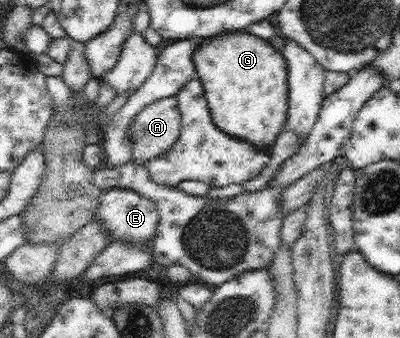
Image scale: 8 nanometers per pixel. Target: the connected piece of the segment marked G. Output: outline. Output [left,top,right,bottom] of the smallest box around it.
[192,30,289,150]

